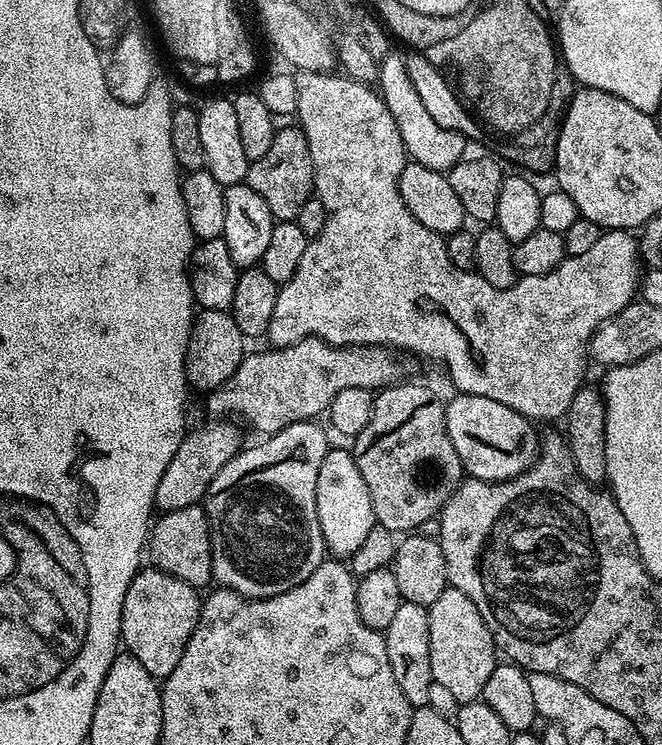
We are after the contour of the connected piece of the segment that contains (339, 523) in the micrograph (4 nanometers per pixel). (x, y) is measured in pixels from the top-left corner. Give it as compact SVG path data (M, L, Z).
M329 447L326 458L322 458L322 470L318 470L316 501L325 549L333 557L351 558L354 550L362 546L366 534L370 534L376 519L374 510L370 506L370 490L366 490L366 481L363 480L356 459L347 447Z

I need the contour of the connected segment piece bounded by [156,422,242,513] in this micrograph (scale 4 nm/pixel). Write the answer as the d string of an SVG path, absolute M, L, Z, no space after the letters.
M212 423L216 424L208 424L197 432L189 431L178 446L174 458L170 458L170 466L166 466L166 474L162 474L162 482L158 482L156 491L156 508L161 513L200 504L208 494L208 487L214 474L218 474L218 470L226 466L228 459L241 451L240 432L232 425L235 423Z

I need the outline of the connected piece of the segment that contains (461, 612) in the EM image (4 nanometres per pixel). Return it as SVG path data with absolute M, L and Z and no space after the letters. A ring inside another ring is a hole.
M451 586L442 590L434 602L427 605L430 618L430 670L433 681L440 684L460 704L479 700L484 695L486 681L494 674L498 663L498 649L492 640L478 606L462 594L462 590Z

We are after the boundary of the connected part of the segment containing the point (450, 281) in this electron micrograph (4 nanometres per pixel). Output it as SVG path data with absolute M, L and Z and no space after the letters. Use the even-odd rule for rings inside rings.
M301 72L295 73L296 89L298 90L298 106L295 119L298 127L306 134L306 142L310 142L310 158L314 162L314 178L316 179L315 195L326 206L328 217L326 226L322 226L322 234L311 237L306 246L306 254L302 254L302 262L298 262L298 270L294 270L294 278L279 285L276 301L274 302L274 318L270 318L270 326L266 333L267 343L273 348L285 348L299 340L317 336L335 348L363 348L365 346L379 346L389 350L399 350L401 353L413 352L416 356L425 356L436 364L448 368L448 376L452 379L453 389L457 393L466 395L485 395L495 402L502 402L518 414L527 417L532 422L537 420L556 420L567 417L570 402L574 402L574 394L585 383L584 371L590 365L588 344L592 335L605 322L617 316L624 308L637 299L638 289L642 279L642 257L635 235L624 230L601 231L598 243L586 254L568 256L550 274L545 276L520 276L514 286L509 288L495 288L482 278L480 273L473 270L458 270L454 262L450 262L450 254L446 254L445 237L434 230L426 230L410 210L406 210L406 202L402 202L400 193L400 175L406 163L404 143L398 134L398 126L386 106L384 97L375 87L360 84L345 74L332 72Z

